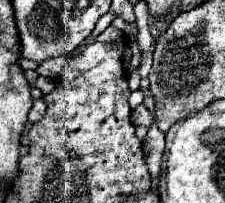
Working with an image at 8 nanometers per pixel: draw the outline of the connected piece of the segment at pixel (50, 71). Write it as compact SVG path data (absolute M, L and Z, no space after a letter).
M58 56L58 58L52 58L52 60L44 60L36 68L36 72L42 74L42 76L46 76L46 78L56 78L62 72L64 64L66 64L66 56Z

